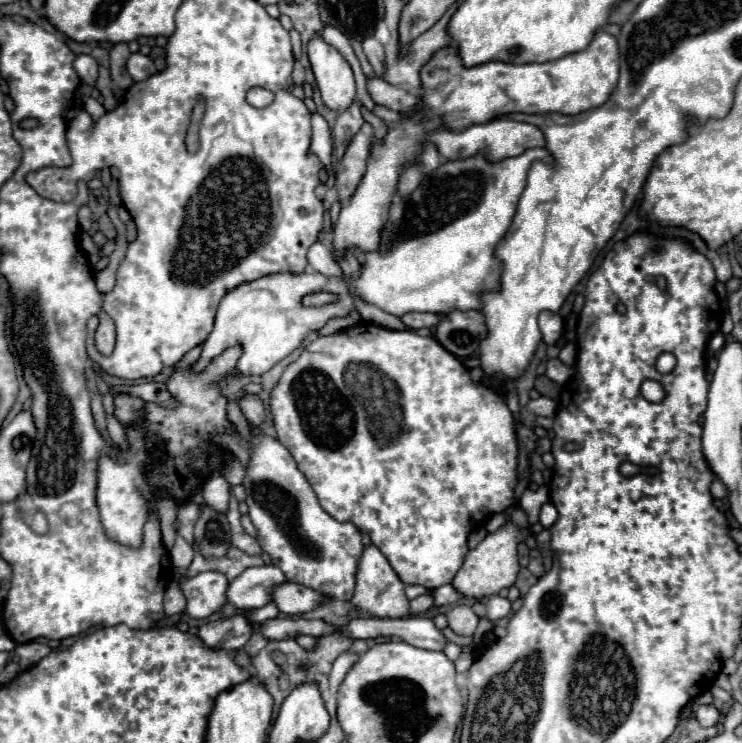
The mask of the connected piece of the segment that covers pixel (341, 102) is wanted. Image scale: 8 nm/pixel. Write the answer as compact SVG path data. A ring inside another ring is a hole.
M315 36L307 44L309 62L321 90L321 98L331 110L345 110L355 100L355 78L343 54Z

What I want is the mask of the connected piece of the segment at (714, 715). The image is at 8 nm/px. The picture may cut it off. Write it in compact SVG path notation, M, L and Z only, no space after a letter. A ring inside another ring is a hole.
M709 704L709 706L699 706L695 712L695 718L699 720L701 726L715 726L719 722L721 714L713 704Z

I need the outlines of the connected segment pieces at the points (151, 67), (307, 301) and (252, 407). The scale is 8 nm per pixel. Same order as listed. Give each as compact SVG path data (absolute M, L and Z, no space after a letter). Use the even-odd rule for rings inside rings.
M135 52L127 60L127 72L135 82L141 82L141 80L149 78L151 74L155 74L157 68L155 68L155 64L153 64L153 60L149 56L143 56L143 54Z
M311 292L303 298L303 306L325 306L325 304L331 304L335 302L339 296L337 294L331 294L331 292Z
M249 396L249 398L241 400L239 404L241 404L241 410L243 410L243 414L247 416L249 422L261 424L261 420L263 420L263 404L259 400L255 400L253 396Z

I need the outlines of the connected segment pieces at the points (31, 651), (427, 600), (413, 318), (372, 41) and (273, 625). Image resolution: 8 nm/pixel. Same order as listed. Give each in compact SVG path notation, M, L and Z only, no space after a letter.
M25 642L25 644L17 644L15 652L21 658L21 662L19 662L21 668L29 668L29 666L37 664L41 658L45 658L51 652L51 648L41 642Z
M423 594L423 596L415 598L415 600L411 600L411 604L409 604L409 612L411 612L413 616L421 616L421 614L427 612L431 606L433 606L433 598L431 598L431 594Z
M407 312L401 316L401 322L411 328L411 330L419 330L419 328L431 328L439 322L437 314L421 314L421 312Z
M369 34L369 36L365 36L365 38L363 38L363 52L365 52L367 60L371 62L371 66L373 66L375 74L377 74L377 76L381 76L381 74L383 74L383 70L385 70L385 64L383 64L383 60L385 60L383 44L381 44L373 34Z
M273 618L263 624L259 624L261 636L267 640L283 640L283 638L295 638L297 634L311 634L311 636L321 636L321 634L331 634L335 628L321 622L321 620L283 620L283 618Z

